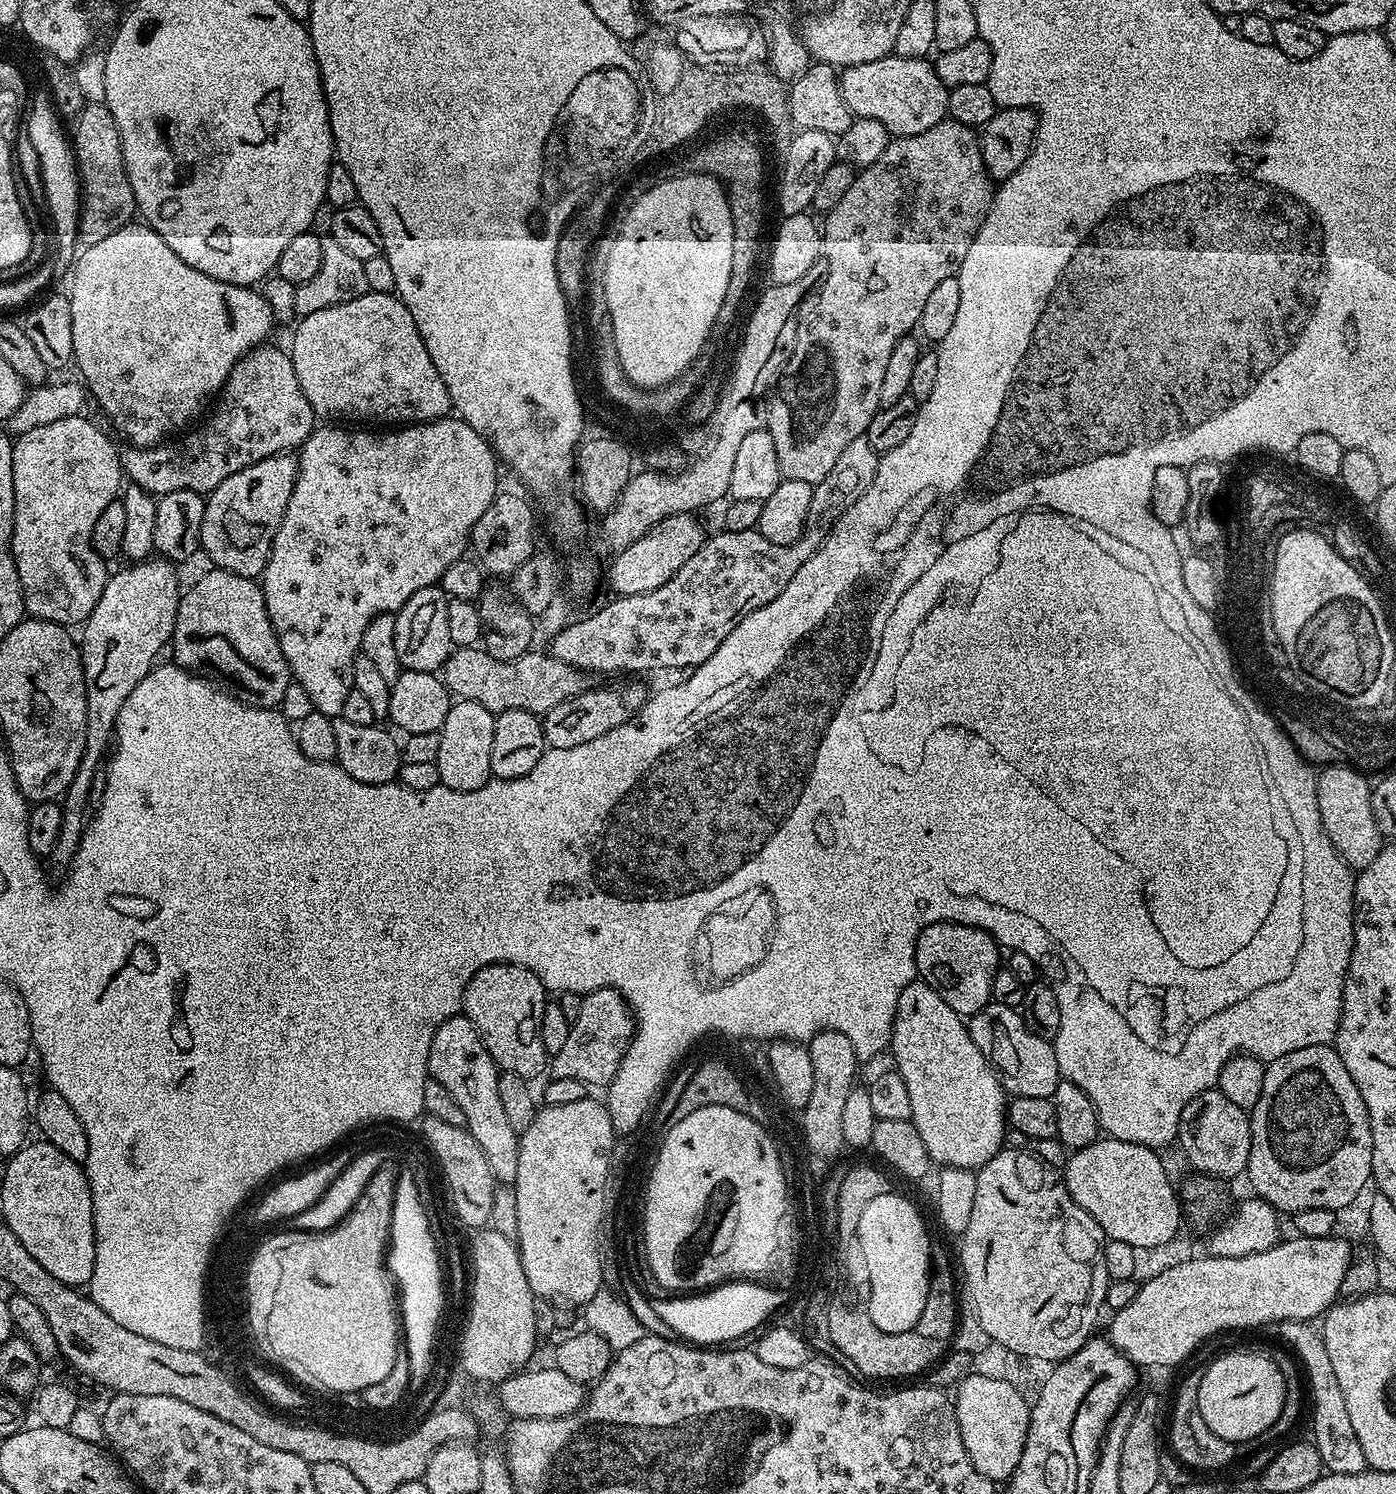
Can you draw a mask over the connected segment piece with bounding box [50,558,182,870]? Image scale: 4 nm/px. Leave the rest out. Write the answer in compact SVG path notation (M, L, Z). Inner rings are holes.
M149 558L146 560L137 560L135 562L129 563L128 568L120 568L111 573L106 582L106 586L102 590L102 598L98 598L98 606L94 606L94 610L89 614L88 619L84 621L82 625L82 631L84 633L78 636L78 647L80 650L80 661L84 667L84 681L86 682L86 746L84 747L84 753L82 754L82 762L78 762L78 770L74 774L74 782L70 782L70 786L66 789L62 797L62 807L64 809L64 814L62 818L62 830L58 834L58 842L54 842L54 850L52 851L50 857L50 863L56 868L64 868L63 870L71 869L72 861L76 858L76 851L80 845L80 840L84 836L84 830L86 827L86 816L84 820L84 807L88 804L88 796L93 795L92 783L94 778L101 775L102 764L100 768L100 762L105 761L106 755L109 753L110 745L114 740L114 733L116 731L116 720L120 717L120 711L122 706L126 702L126 698L130 698L130 694L134 690L134 686L138 686L138 682L142 682L142 678L146 678L146 674L152 671L154 665L157 663L160 651L167 649L169 647L172 631L174 630L174 622L176 621L176 615L178 614L178 606L180 605L180 598L182 595L182 584L180 588L180 580L176 577L176 572L171 563L163 558Z

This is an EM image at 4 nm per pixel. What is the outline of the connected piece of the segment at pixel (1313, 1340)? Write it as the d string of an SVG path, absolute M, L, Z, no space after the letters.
M1284 1320L1278 1326L1281 1338L1289 1344L1287 1347L1294 1353L1306 1377L1306 1396L1310 1404L1312 1400L1311 1443L1316 1445L1328 1472L1358 1474L1369 1471L1366 1453L1358 1443L1358 1434L1354 1434L1354 1425L1350 1422L1350 1413L1346 1410L1346 1398L1342 1395L1342 1389L1338 1387L1338 1377L1335 1376L1330 1358L1326 1354L1324 1337L1312 1327L1307 1320Z

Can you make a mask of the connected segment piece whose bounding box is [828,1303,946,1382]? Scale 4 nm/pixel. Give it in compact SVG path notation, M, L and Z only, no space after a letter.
M838 1303L837 1306L832 1307L832 1313L831 1313L831 1330L832 1330L832 1338L828 1342L829 1345L833 1349L836 1349L841 1352L842 1355L845 1356L846 1359L849 1360L850 1363L853 1364L854 1367L857 1368L858 1371L861 1372L864 1376L869 1376L872 1380L900 1380L896 1382L904 1382L907 1380L904 1380L907 1378L907 1376L916 1376L919 1374L919 1372L927 1373L929 1369L933 1367L945 1355L946 1344L945 1341L939 1340L938 1338L925 1338L923 1334L918 1334L915 1332L915 1330L910 1332L903 1332L902 1334L886 1334L886 1330L878 1330L878 1326L874 1326L874 1322L870 1318L866 1318L865 1316L857 1315L856 1312L853 1312L849 1309L848 1306Z

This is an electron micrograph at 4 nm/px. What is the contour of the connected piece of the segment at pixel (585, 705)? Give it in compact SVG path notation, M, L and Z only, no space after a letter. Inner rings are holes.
M620 684L617 688L596 688L594 686L587 692L580 692L566 702L558 702L558 706L554 706L554 710L543 713L542 716L545 745L548 748L570 750L570 746L582 746L582 742L591 742L593 738L602 738L602 734L610 734L610 730L633 720L642 710L642 706L647 702L649 695L649 689L644 689L640 684Z

